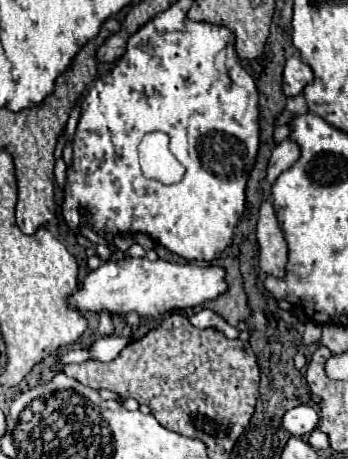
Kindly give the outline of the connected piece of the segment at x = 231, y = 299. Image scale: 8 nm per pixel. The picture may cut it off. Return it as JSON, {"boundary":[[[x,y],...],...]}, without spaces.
{"boundary":[[[222,257],[216,263],[226,269],[228,291],[224,295],[220,295],[218,299],[204,303],[204,307],[222,315],[230,325],[238,325],[240,321],[246,321],[252,315],[252,309],[248,305],[248,297],[244,291],[240,261],[236,257]]]}

